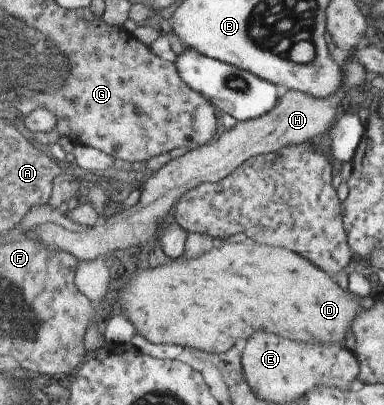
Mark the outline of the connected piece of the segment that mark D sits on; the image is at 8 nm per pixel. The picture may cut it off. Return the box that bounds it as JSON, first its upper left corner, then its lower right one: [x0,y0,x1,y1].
[120,238,368,353]

